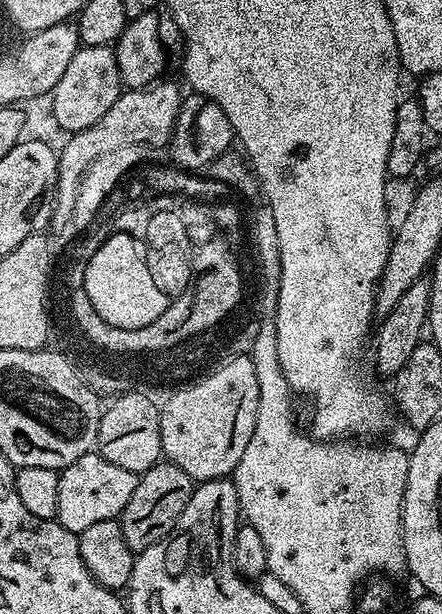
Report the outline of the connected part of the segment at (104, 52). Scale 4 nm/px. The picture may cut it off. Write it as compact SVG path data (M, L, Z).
M79 46L72 61L68 61L68 69L64 69L64 77L60 77L60 81L54 86L49 102L51 101L50 107L54 110L54 119L58 122L59 129L73 133L96 125L96 121L100 121L100 117L104 117L104 113L112 109L123 90L114 47Z

